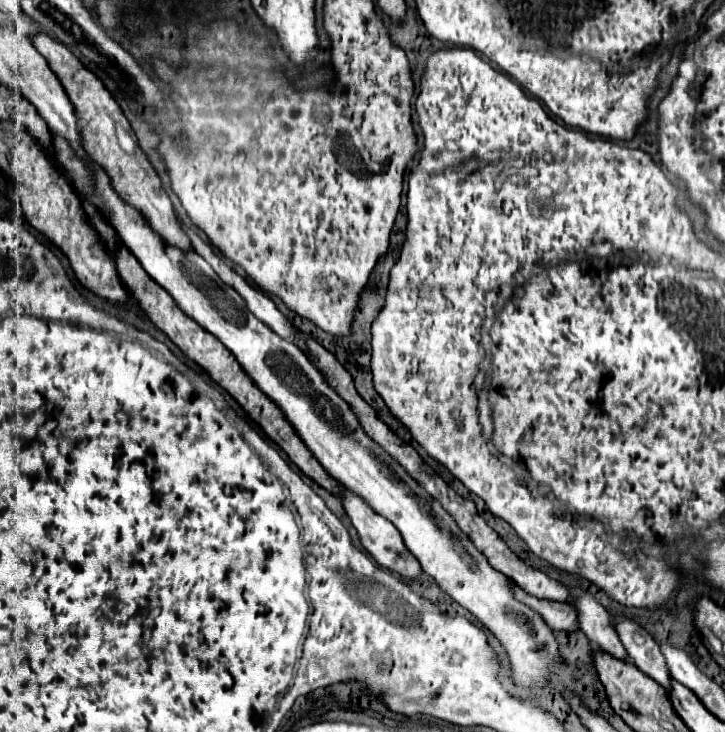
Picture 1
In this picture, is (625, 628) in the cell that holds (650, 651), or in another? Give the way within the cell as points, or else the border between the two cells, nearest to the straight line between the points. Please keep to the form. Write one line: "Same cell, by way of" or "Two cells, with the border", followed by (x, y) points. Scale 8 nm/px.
Same cell, by way of (648, 639)

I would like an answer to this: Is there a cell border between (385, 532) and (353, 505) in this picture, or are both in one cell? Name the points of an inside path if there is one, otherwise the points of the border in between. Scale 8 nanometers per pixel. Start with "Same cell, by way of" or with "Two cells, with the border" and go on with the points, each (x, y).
Same cell, by way of (369, 519)

